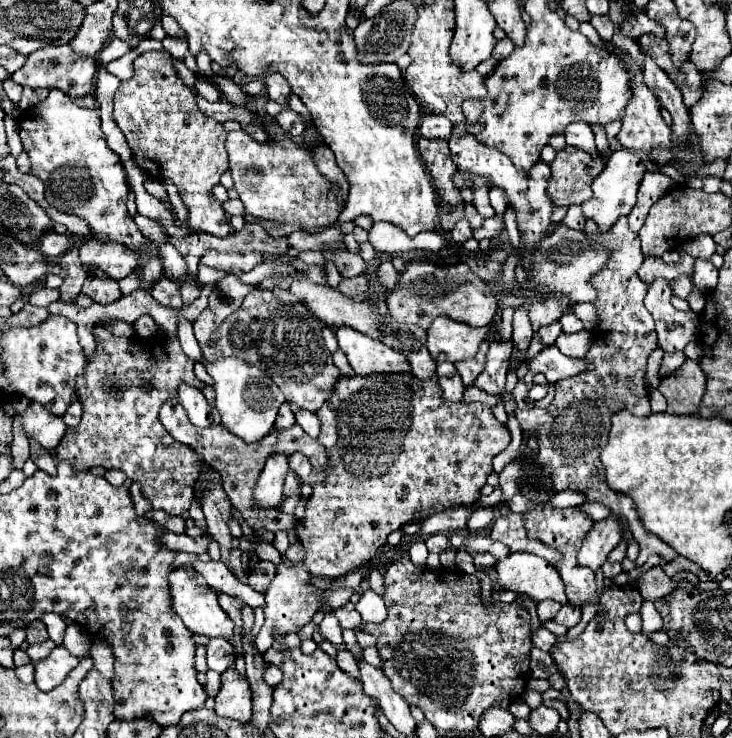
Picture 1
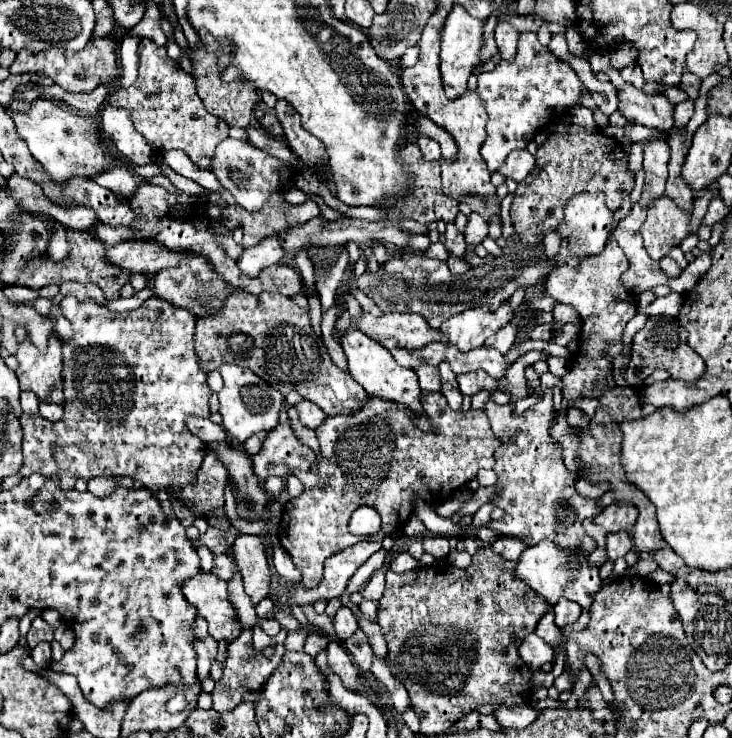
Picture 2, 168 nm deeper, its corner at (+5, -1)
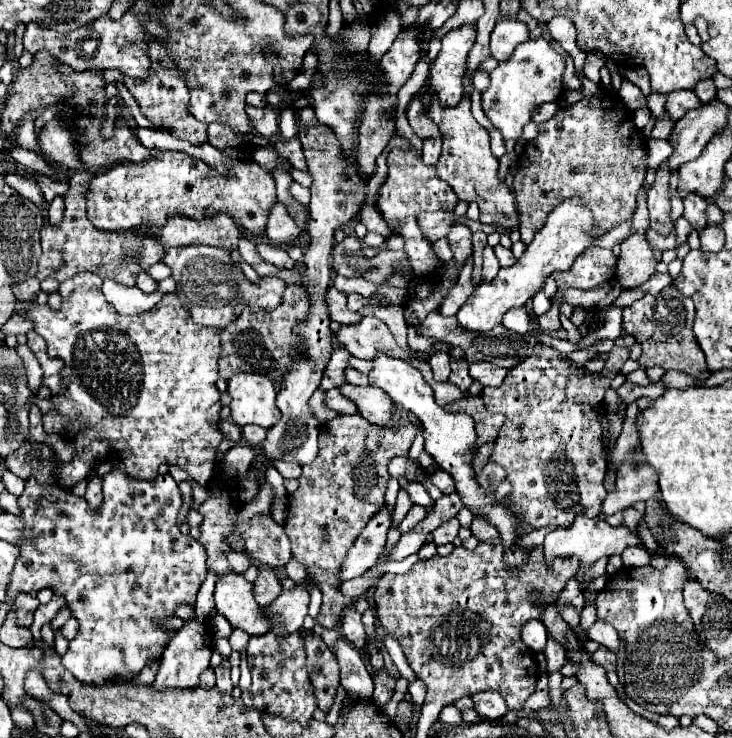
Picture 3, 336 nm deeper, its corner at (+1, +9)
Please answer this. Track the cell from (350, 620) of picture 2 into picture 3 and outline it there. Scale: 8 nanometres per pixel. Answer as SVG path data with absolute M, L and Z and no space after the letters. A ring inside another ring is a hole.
M348 606L344 610L344 616L342 616L342 632L344 632L344 638L356 650L362 650L366 646L366 632L364 632L362 618L360 618L360 614L352 606Z

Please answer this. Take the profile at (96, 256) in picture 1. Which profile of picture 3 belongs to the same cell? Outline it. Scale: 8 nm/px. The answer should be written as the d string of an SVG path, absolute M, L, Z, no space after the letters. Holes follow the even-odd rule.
M216 214L206 220L192 220L188 216L172 216L168 224L158 232L158 240L166 248L208 244L224 250L238 248L238 240L244 238L238 224L226 214Z

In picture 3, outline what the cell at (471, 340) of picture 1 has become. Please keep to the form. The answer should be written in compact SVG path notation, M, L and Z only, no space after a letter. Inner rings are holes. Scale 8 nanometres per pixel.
M566 200L564 204L560 204L560 208L556 208L552 214L548 214L546 226L528 244L520 262L516 262L508 268L500 268L494 282L490 282L490 284L482 282L472 292L472 298L466 300L466 304L456 314L460 326L466 330L474 330L474 332L492 330L496 324L502 322L502 316L504 316L504 312L508 312L508 308L524 306L540 290L544 280L554 270L566 270L568 266L572 266L572 260L598 240L598 236L586 234L590 230L592 230L592 214L588 212L588 208L584 208L582 204L576 204L572 200Z

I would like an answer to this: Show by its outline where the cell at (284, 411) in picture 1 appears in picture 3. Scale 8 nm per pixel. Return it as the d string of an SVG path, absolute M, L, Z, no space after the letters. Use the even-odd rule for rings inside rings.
M244 426L242 428L242 434L244 434L244 440L250 446L258 446L266 438L266 430L260 428L260 426Z

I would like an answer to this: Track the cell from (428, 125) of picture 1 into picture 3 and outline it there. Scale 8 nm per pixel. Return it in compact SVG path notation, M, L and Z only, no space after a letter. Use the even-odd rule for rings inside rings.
M430 138L424 142L424 150L422 150L422 160L428 166L434 166L440 158L440 138Z

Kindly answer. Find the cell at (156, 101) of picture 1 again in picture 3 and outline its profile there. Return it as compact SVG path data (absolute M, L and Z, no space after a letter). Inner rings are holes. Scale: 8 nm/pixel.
M152 44L152 72L150 72L150 78L146 82L136 82L136 80L126 78L126 88L130 90L130 94L140 104L142 114L148 120L152 120L154 124L170 128L170 134L174 134L182 140L188 140L190 144L208 142L206 126L200 124L188 112L188 96L190 94L188 94L188 88L184 84L184 78L180 76L180 72L176 72L176 68L168 68L168 54L166 54L166 48L162 44Z

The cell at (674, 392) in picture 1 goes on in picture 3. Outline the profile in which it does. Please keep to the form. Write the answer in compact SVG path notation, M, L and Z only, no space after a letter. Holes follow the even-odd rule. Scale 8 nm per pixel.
M674 286L664 288L658 296L642 296L632 306L626 306L622 312L622 328L636 338L642 346L640 364L644 368L662 366L664 370L680 370L698 380L706 380L710 376L704 352L698 346L698 340L692 332L694 322L694 302L682 296ZM678 332L678 340L676 340Z

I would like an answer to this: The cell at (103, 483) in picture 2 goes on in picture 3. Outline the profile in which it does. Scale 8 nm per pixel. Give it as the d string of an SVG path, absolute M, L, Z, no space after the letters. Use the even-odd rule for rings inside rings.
M92 478L88 480L88 490L86 490L86 502L90 510L98 510L102 504L102 480L100 478Z

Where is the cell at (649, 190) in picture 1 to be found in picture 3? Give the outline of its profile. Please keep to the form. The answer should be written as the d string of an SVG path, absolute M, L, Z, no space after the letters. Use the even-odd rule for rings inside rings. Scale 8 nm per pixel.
M632 234L620 244L618 282L624 288L634 288L646 282L654 274L654 270L656 270L656 258L642 234Z

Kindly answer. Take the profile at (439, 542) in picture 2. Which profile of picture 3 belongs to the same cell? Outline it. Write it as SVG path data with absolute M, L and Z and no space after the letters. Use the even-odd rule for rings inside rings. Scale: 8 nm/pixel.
M456 518L444 522L442 526L438 526L438 528L432 532L432 536L434 536L434 544L440 546L440 544L448 544L448 542L452 542L452 540L458 536L458 530L460 530L460 524L458 524Z

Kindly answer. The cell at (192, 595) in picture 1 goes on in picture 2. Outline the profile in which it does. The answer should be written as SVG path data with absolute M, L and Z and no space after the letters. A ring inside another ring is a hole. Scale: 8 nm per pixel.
M196 574L194 578L184 580L182 584L182 594L188 600L190 606L194 606L198 610L198 616L202 616L208 626L210 626L210 636L214 640L224 640L224 642L232 642L240 636L240 624L236 622L236 614L232 610L232 604L228 602L228 588L224 580L218 580L214 574Z

